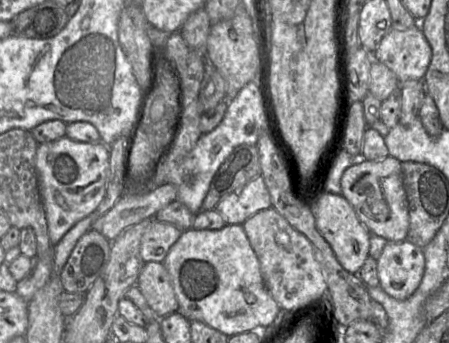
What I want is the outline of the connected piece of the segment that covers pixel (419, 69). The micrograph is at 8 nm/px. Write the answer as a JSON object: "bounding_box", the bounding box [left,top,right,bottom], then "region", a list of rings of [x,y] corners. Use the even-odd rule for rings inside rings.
{"bounding_box":[371,23,432,83],"region":[[[419,23],[407,30],[390,30],[371,55],[374,60],[387,66],[402,83],[408,80],[423,81],[432,50]]]}

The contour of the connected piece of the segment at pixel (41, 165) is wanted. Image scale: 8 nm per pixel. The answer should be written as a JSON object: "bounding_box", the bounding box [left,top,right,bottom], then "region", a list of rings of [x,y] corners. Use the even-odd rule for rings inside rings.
{"bounding_box":[35,137,110,248],"region":[[[63,137],[38,145],[35,166],[49,239],[54,248],[77,222],[94,213],[103,201],[110,178],[109,147],[101,141],[85,143]]]}

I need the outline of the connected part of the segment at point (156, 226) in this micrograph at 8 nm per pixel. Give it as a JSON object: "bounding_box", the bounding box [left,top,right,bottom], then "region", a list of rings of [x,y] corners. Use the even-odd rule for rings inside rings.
{"bounding_box":[140,218,182,263],"region":[[[153,218],[152,225],[144,233],[140,244],[140,254],[145,263],[162,262],[172,245],[180,238],[182,230],[177,226]]]}

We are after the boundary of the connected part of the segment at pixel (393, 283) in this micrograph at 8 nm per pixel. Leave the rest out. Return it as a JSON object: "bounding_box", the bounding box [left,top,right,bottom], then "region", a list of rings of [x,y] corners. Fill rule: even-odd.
{"bounding_box":[377,239,425,300],"region":[[[407,239],[388,241],[377,261],[381,288],[397,300],[405,300],[419,287],[425,269],[423,248]]]}

